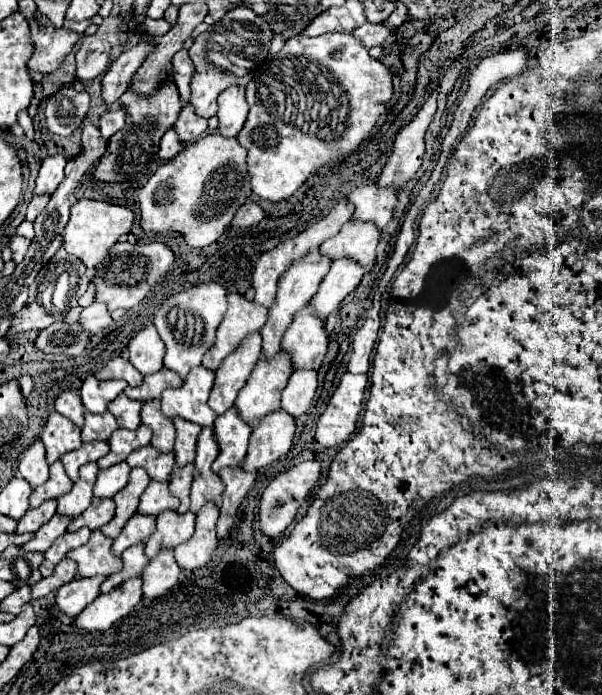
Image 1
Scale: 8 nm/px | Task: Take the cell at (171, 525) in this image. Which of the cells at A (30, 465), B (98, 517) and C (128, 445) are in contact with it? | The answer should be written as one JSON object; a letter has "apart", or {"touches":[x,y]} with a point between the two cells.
{"A":"apart","B":"apart","C":"apart"}

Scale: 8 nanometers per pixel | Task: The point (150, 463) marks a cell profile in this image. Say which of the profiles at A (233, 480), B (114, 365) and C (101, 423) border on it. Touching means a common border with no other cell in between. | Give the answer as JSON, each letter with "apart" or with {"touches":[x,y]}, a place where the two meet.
{"A":"apart","B":"apart","C":"apart"}

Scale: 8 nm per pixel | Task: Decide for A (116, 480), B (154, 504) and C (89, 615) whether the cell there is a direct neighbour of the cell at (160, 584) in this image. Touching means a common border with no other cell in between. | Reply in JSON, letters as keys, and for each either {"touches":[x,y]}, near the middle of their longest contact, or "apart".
{"A":"apart","B":"apart","C":{"touches":[141,586]}}

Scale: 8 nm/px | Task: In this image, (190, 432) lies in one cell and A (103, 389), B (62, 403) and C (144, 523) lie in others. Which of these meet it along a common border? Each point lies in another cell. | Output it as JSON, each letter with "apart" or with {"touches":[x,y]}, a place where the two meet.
{"A":"apart","B":"apart","C":"apart"}

